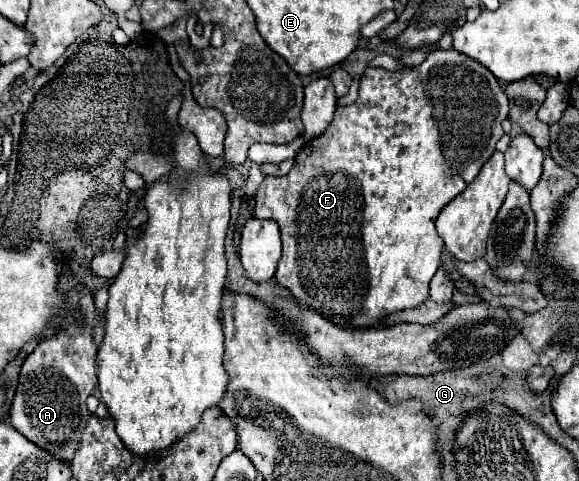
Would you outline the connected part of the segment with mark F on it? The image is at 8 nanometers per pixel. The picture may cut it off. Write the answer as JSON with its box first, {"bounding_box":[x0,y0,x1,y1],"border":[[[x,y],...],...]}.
{"bounding_box":[253,49,509,329],"border":[[[455,49],[429,51],[425,61],[419,67],[399,67],[397,71],[367,69],[361,77],[357,101],[345,107],[337,107],[331,127],[321,137],[303,145],[303,149],[295,157],[295,165],[289,171],[289,175],[283,175],[283,177],[267,175],[255,193],[253,217],[273,219],[279,223],[279,229],[281,229],[283,257],[277,265],[275,281],[281,287],[289,289],[291,295],[301,305],[309,305],[321,317],[327,317],[327,321],[349,327],[349,329],[377,327],[377,325],[383,325],[383,321],[391,313],[397,313],[403,309],[415,309],[423,305],[423,301],[429,299],[429,281],[439,269],[441,253],[443,253],[443,239],[435,231],[435,219],[439,211],[477,177],[483,163],[493,155],[495,143],[503,135],[501,121],[507,117],[507,113],[509,113],[509,103],[507,103],[507,95],[499,79],[487,67],[483,67],[475,59],[469,59],[467,55]]]}

